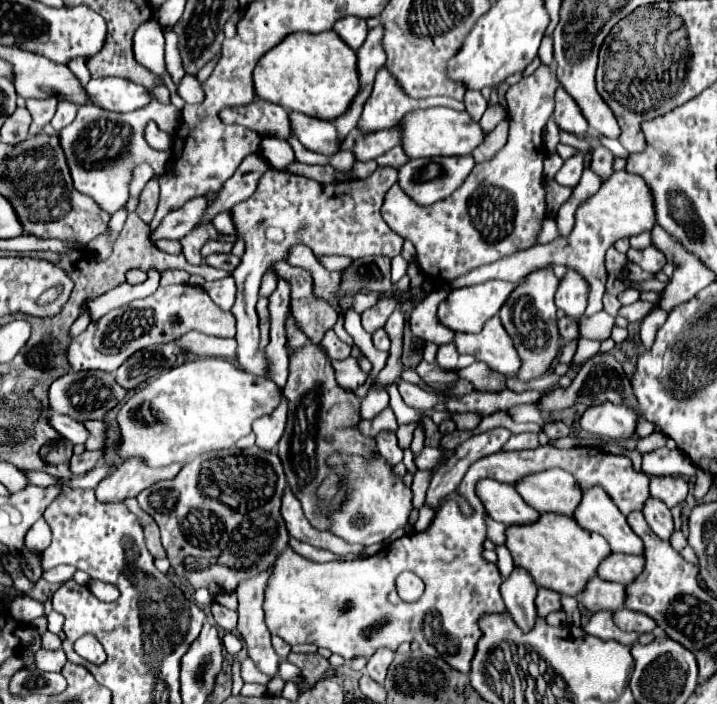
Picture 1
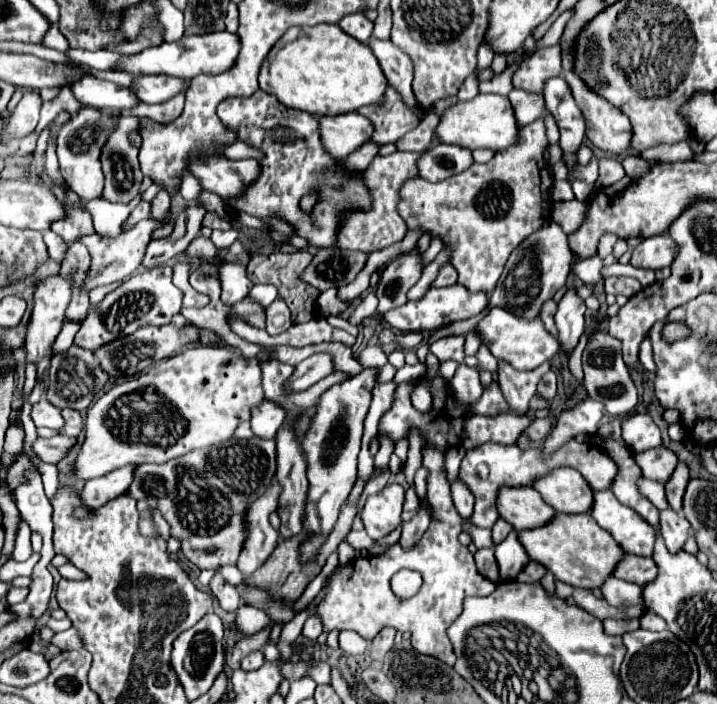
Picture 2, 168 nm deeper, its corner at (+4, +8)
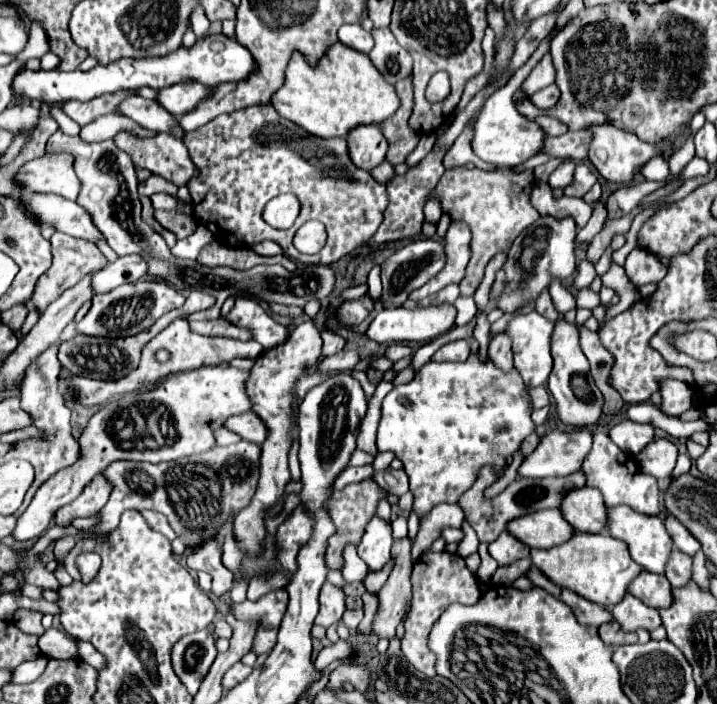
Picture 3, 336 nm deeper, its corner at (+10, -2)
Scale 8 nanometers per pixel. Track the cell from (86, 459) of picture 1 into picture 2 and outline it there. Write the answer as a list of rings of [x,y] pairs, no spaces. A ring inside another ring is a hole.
[[[54,436],[54,438],[38,438],[34,442],[36,454],[50,464],[58,464],[62,458],[68,456],[70,448],[76,444],[76,438],[68,436]]]

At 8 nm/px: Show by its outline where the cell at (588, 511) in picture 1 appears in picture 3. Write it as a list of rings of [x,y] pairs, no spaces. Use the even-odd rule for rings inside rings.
[[[616,506],[608,510],[608,532],[612,536],[616,536],[618,540],[624,540],[630,548],[630,556],[634,562],[638,562],[644,570],[648,572],[656,572],[656,574],[664,574],[668,556],[672,554],[672,538],[664,526],[666,516],[658,514],[658,516],[648,516],[648,514],[640,514],[636,510],[632,510],[630,506]]]

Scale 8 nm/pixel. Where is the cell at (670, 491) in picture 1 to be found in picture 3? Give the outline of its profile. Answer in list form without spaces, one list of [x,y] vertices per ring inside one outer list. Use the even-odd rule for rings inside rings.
[[[654,438],[642,452],[638,452],[640,470],[656,478],[670,478],[678,458],[678,448],[668,438]]]

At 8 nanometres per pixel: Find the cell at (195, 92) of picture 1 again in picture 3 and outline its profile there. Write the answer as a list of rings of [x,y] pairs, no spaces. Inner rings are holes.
[[[44,154],[34,158],[16,172],[14,180],[24,186],[24,192],[58,194],[66,200],[76,200],[80,192],[80,180],[76,178],[70,154]]]

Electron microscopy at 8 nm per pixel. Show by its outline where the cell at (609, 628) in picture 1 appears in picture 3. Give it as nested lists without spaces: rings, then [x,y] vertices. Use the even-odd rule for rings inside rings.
[[[612,618],[610,622],[602,624],[598,628],[600,638],[610,644],[610,646],[620,646],[620,644],[646,644],[650,640],[650,632],[646,630],[636,630],[636,634],[628,634],[620,628],[620,624]]]

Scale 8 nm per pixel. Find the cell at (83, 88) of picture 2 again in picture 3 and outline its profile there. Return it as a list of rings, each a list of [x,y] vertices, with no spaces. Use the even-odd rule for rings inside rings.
[[[132,96],[128,102],[120,104],[120,114],[132,118],[146,130],[154,132],[172,132],[180,126],[180,118],[162,108],[156,100],[146,100],[142,96]]]

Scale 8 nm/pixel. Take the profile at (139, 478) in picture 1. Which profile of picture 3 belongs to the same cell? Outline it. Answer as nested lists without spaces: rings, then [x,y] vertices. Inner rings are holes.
[[[104,476],[94,478],[74,502],[70,502],[68,506],[62,506],[56,512],[56,516],[54,516],[56,526],[66,528],[72,524],[74,518],[88,518],[88,516],[98,514],[102,510],[102,506],[108,502],[110,490],[112,490],[110,482]]]

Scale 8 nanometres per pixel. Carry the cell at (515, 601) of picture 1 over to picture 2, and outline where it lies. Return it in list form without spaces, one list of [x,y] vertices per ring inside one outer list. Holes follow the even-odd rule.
[[[516,530],[510,532],[508,538],[494,548],[494,552],[496,552],[498,566],[500,566],[500,580],[502,580],[502,582],[516,580],[518,574],[524,570],[524,566],[530,562],[526,550],[524,550],[522,544],[518,542]]]

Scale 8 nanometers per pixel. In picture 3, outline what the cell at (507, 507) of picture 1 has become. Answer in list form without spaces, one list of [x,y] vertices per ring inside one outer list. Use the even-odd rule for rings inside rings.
[[[540,510],[520,516],[508,524],[508,530],[530,548],[552,548],[564,544],[574,534],[574,528],[560,510]]]

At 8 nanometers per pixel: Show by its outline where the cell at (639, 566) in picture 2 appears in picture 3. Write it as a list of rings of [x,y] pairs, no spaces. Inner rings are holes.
[[[644,570],[628,590],[632,596],[636,596],[638,600],[656,610],[670,608],[674,604],[672,586],[664,574],[652,574]]]

